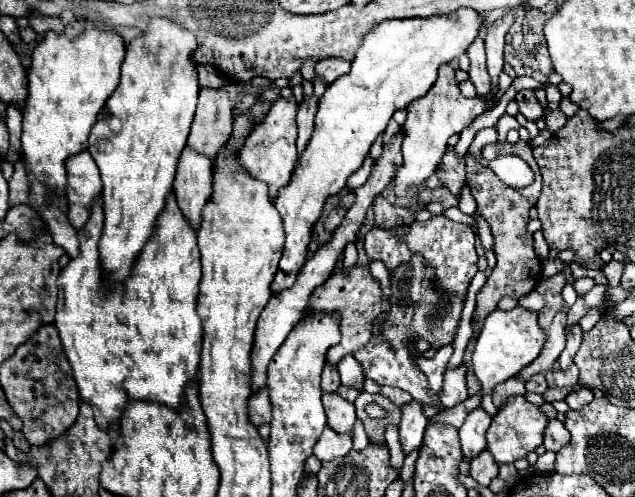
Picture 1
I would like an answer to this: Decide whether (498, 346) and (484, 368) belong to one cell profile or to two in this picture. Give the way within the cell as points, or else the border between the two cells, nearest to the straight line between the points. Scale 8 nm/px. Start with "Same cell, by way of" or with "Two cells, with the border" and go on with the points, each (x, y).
Same cell, by way of (491, 360)

